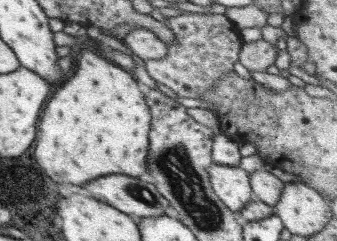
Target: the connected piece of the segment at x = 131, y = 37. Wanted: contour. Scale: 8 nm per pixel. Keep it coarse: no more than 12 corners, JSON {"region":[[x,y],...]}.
{"region":[[144,28],[122,42],[138,61],[159,60],[167,45]]}

